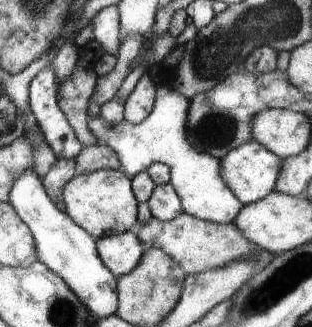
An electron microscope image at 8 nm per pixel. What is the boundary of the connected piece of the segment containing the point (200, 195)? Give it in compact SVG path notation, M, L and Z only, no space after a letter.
M172 87L157 88L153 111L140 124L131 125L123 120L117 125L106 124L99 117L88 116L88 126L98 143L107 144L117 155L125 175L133 177L145 171L152 163L162 162L170 169L173 186L184 213L215 223L231 223L236 220L243 204L224 182L221 173L222 159L202 153L188 140L188 113L191 104L183 94Z

